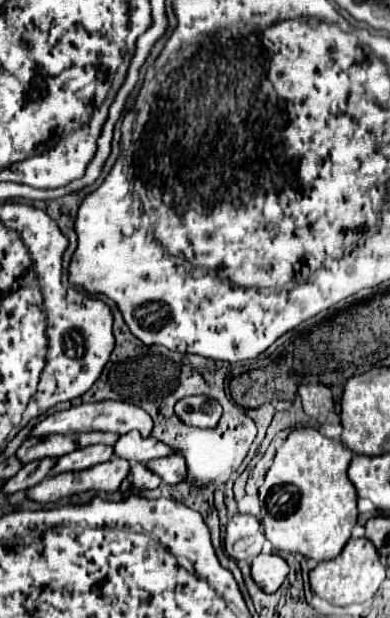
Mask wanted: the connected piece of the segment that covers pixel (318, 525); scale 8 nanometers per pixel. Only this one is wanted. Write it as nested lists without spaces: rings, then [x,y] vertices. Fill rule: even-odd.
[[[297,428],[287,436],[283,446],[277,450],[263,486],[259,488],[265,536],[275,550],[295,550],[317,562],[331,560],[343,550],[343,546],[351,538],[351,528],[357,524],[357,492],[347,478],[351,456],[351,450],[341,440],[331,440],[315,428]]]

